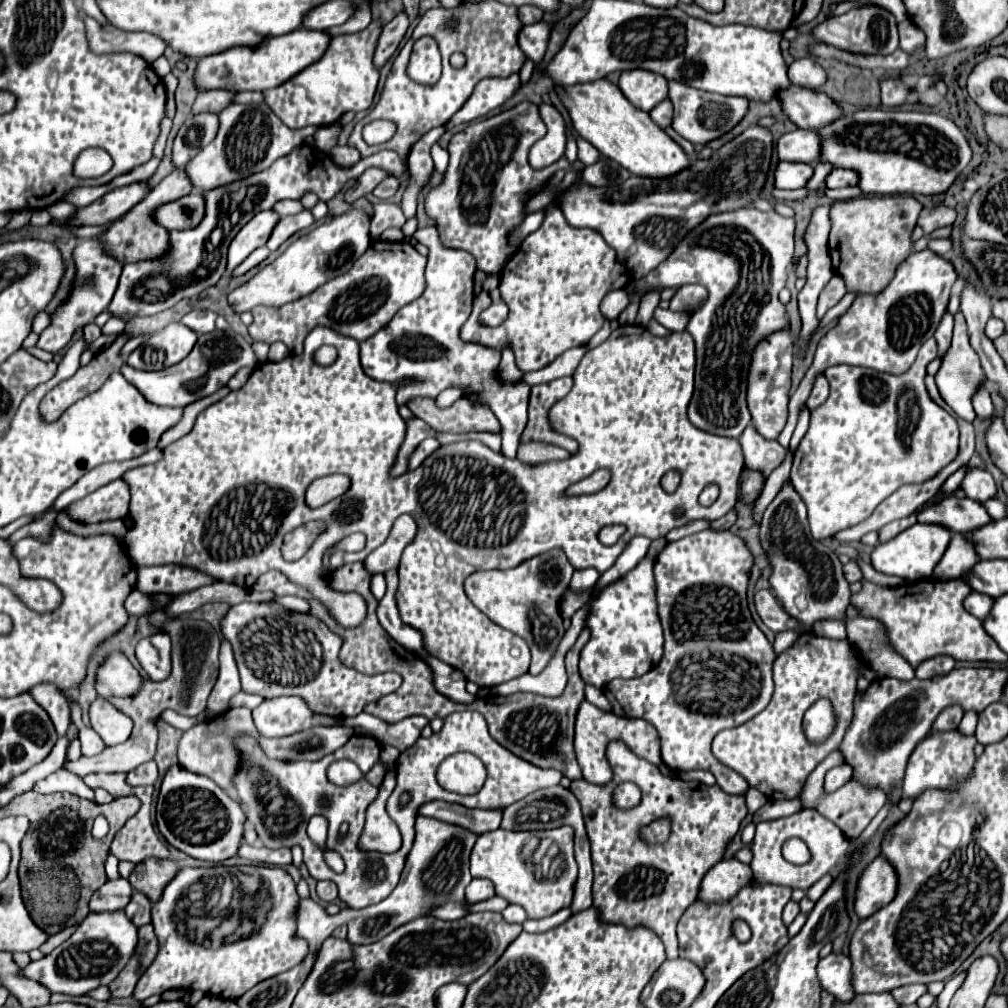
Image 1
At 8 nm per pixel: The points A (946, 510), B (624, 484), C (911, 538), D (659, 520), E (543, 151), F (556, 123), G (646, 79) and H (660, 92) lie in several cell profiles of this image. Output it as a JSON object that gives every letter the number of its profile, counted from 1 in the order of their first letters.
{"A":1,"B":2,"C":3,"D":2,"E":4,"F":4,"G":5,"H":5}

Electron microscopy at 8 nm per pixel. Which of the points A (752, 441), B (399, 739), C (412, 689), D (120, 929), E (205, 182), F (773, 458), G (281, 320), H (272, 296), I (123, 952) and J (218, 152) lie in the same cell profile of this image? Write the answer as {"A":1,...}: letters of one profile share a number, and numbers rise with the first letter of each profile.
{"A":1,"B":2,"C":3,"D":4,"E":5,"F":1,"G":6,"H":7,"I":4,"J":5}

